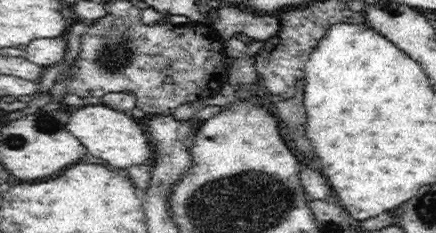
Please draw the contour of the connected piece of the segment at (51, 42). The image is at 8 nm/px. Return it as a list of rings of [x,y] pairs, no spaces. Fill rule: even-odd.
[[[66,36],[35,39],[25,46],[25,59],[39,66],[51,66],[63,60],[67,54]]]

